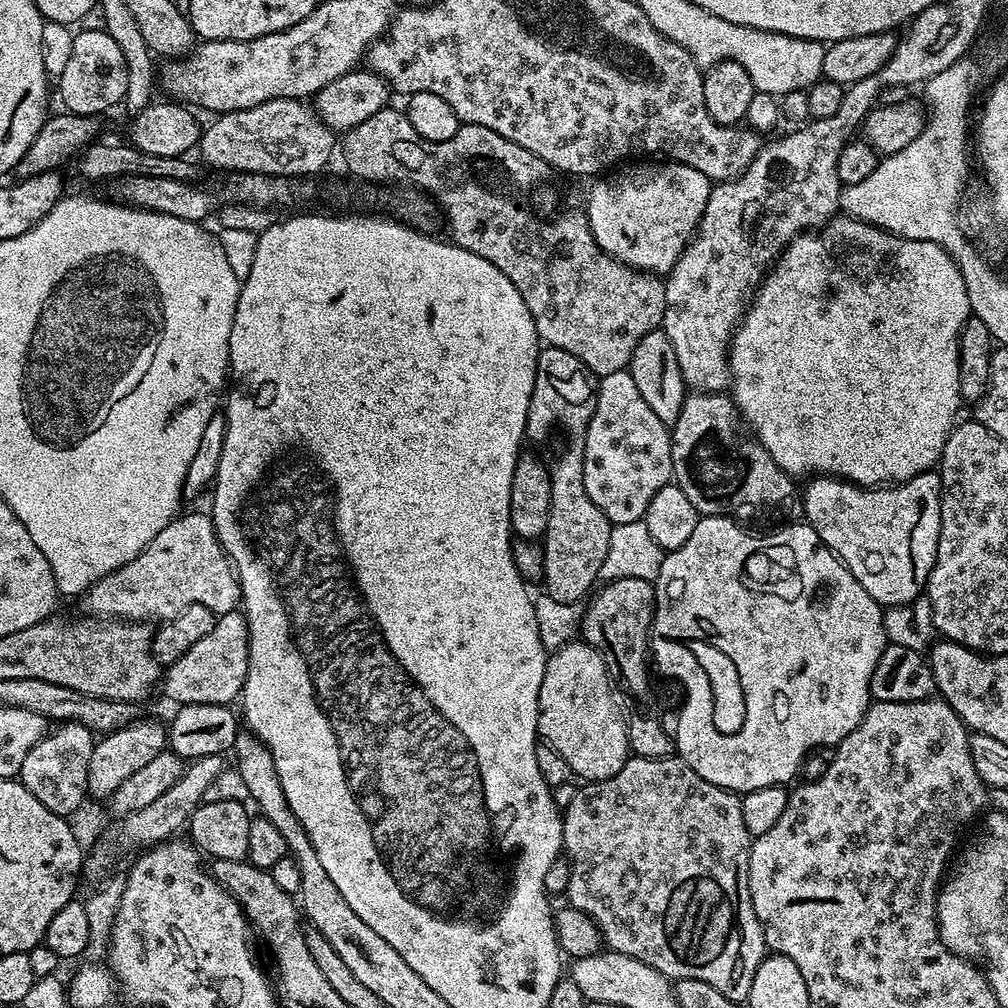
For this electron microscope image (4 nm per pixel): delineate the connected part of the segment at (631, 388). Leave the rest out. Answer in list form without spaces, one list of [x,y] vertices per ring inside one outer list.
[[[629,372],[599,377],[596,405],[586,430],[584,481],[586,494],[606,514],[613,525],[643,520],[651,499],[670,484],[672,475],[672,438],[669,425],[663,424],[638,390]]]

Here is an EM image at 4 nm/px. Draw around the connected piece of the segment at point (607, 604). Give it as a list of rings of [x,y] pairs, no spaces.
[[[642,578],[609,580],[603,587],[587,601],[588,609],[583,609],[580,621],[582,639],[604,655],[611,675],[620,679],[621,686],[634,699],[644,700],[648,696],[648,686],[650,690],[650,633],[652,616],[656,613],[656,589],[653,581]]]

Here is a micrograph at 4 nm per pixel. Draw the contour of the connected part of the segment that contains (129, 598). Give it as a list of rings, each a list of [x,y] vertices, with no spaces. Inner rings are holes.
[[[186,512],[171,520],[126,566],[106,574],[87,589],[93,617],[144,622],[147,616],[153,616],[156,622],[163,622],[173,620],[185,604],[206,606],[217,616],[237,611],[240,581],[224,555],[211,515]]]

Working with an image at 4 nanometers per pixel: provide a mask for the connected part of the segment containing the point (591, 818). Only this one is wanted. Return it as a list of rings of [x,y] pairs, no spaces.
[[[673,754],[666,758],[642,758],[641,756],[632,756],[622,766],[622,770],[618,770],[618,774],[614,774],[605,780],[594,780],[584,782],[579,785],[581,788],[572,796],[572,801],[565,807],[562,812],[564,822],[564,846],[563,851],[568,852],[568,860],[572,863],[572,869],[568,872],[568,900],[567,903],[573,908],[582,910],[587,916],[591,916],[597,927],[600,928],[600,934],[603,943],[609,949],[618,954],[630,955],[640,962],[652,966],[654,970],[658,970],[662,975],[668,977],[672,982],[677,980],[697,980],[698,982],[706,982],[710,986],[714,986],[714,990],[718,990],[718,994],[726,994],[726,998],[737,1002],[747,1001],[750,994],[750,986],[754,982],[754,974],[758,970],[760,963],[764,961],[766,955],[766,945],[764,943],[764,931],[758,922],[758,918],[754,914],[754,906],[750,898],[750,886],[748,885],[748,863],[750,862],[750,850],[752,849],[753,837],[746,830],[746,822],[742,818],[742,806],[740,805],[741,797],[737,793],[729,792],[727,788],[719,788],[710,782],[706,782],[706,778],[702,778],[702,774],[698,774],[691,768],[685,760],[681,760],[679,755]]]

